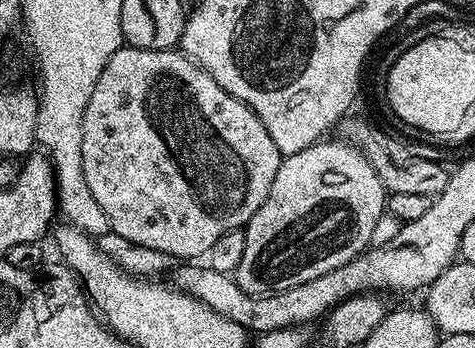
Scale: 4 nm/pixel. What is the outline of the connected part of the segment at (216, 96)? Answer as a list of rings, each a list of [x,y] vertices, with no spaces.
[[[122,46],[101,69],[101,77],[93,85],[93,97],[83,110],[83,128],[81,129],[81,161],[85,169],[85,181],[93,192],[93,198],[101,209],[105,209],[105,217],[109,217],[111,231],[125,237],[134,245],[143,245],[146,248],[161,250],[172,254],[178,261],[195,261],[206,256],[207,250],[217,241],[217,237],[230,231],[246,228],[247,222],[261,209],[261,205],[269,197],[269,189],[273,185],[273,177],[277,177],[277,169],[281,156],[277,145],[273,145],[273,137],[269,137],[269,129],[261,125],[257,113],[249,109],[237,97],[225,93],[204,67],[200,67],[183,54],[182,50],[154,51],[153,49],[137,49],[136,47]]]

